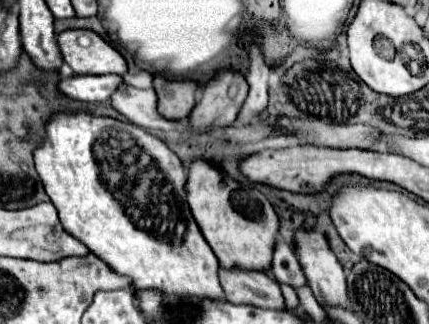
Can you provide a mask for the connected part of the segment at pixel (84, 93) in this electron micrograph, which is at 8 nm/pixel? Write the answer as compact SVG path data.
M103 74L103 76L71 76L71 78L63 78L59 88L63 94L75 98L75 100L83 100L83 102L101 102L111 98L111 94L115 92L115 88L119 84L123 84L125 78L123 76L115 76L115 74Z

